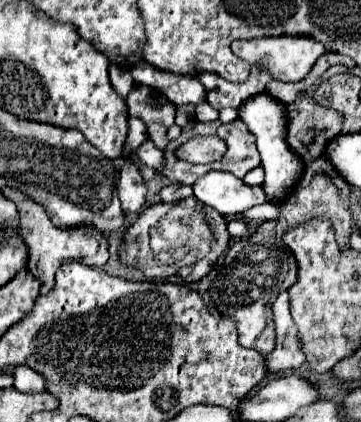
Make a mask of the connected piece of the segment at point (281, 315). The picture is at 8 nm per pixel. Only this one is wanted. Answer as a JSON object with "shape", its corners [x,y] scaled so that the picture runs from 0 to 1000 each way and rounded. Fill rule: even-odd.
{"shape":[[[776,692],[765,716],[753,720],[759,763],[765,763],[765,825],[737,844],[737,863],[748,882],[820,877],[848,858],[848,839],[837,829],[837,810],[825,801],[825,773],[803,744],[798,692]]]}

